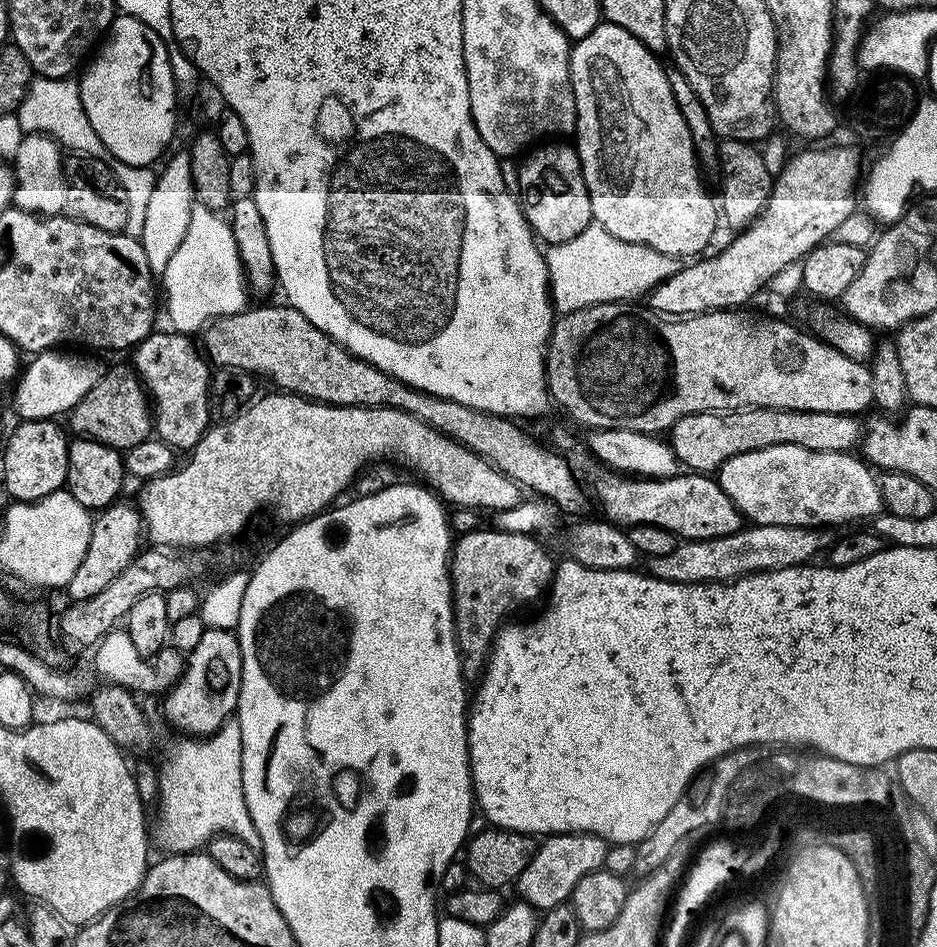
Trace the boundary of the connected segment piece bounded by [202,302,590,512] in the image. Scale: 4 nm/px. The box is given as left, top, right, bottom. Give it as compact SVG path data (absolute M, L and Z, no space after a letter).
M287 303L264 304L261 308L248 306L241 312L218 317L204 325L203 336L202 351L216 368L237 368L260 378L265 376L266 379L276 383L277 389L294 396L303 396L305 400L313 402L334 404L340 407L393 408L402 410L406 414L414 414L414 418L426 422L426 426L438 430L462 447L478 454L483 460L490 462L490 466L494 466L499 472L509 476L515 484L520 485L521 489L528 491L529 488L532 491L529 493L543 498L559 511L561 508L564 512L584 512L588 508L588 500L590 504L589 493L588 496L584 493L575 470L568 465L569 457L547 443L546 445L539 444L526 429L516 425L519 423L515 419L474 410L470 406L462 406L462 402L450 402L446 398L438 398L434 394L426 394L422 390L412 388L406 382L378 370L378 366L358 359L352 352L346 351L336 340L330 338L322 330L318 330L318 326L310 322L310 318L306 318L297 308Z

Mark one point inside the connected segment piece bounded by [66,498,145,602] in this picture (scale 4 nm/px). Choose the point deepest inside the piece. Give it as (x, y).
(115, 536)

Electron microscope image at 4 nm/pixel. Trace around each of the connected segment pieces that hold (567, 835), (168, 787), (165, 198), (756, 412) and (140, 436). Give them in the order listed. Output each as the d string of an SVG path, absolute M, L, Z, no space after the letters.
M557 832L549 835L548 840L539 845L526 870L514 881L519 899L526 901L532 908L547 910L559 904L568 904L572 899L574 886L586 878L586 874L604 868L604 859L610 847L607 840L589 832Z
M230 718L212 736L180 739L184 740L176 740L169 746L164 765L161 763L158 768L160 818L156 828L154 826L155 843L157 840L168 854L194 852L203 849L214 837L225 835L236 836L246 842L246 846L259 849L261 831L242 794L242 730L239 719Z
M180 150L167 162L163 170L159 171L156 177L154 190L150 192L149 205L146 206L145 221L141 225L138 237L154 276L163 277L168 262L184 240L184 235L186 235L190 224L194 202L195 192L190 174L189 154L186 150Z
M741 408L739 412L699 412L678 418L666 439L685 469L701 474L715 473L730 458L770 446L793 444L811 452L847 452L861 443L862 424L856 416L826 414L814 410Z
M131 367L112 368L101 375L100 380L67 413L67 427L73 428L80 438L97 440L111 448L127 450L130 446L138 446L138 442L149 439L154 432L154 409L150 397Z

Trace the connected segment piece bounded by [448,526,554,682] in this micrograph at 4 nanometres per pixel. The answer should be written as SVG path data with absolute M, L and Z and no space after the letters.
M481 526L473 527L470 532L460 532L459 535L455 537L454 543L452 545L452 554L450 557L450 563L448 566L448 572L452 575L452 613L454 614L454 622L456 623L456 645L460 651L460 668L464 671L465 681L472 682L477 679L484 671L484 665L488 663L488 654L492 651L492 642L496 638L496 633L500 631L502 625L509 618L515 614L519 608L524 608L527 604L532 604L536 599L543 597L547 593L551 582L552 574L554 571L554 559L539 544L535 539L535 535L529 534L527 532L518 532L515 530L509 530L509 532L503 532L500 528L480 528Z

